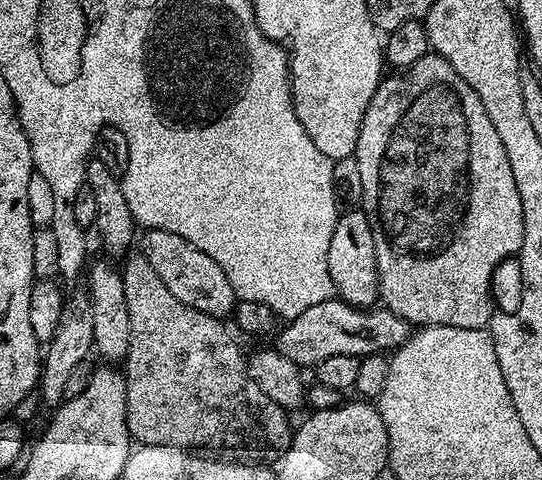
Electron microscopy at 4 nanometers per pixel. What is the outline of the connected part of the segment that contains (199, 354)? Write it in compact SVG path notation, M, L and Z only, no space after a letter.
M131 252L121 262L120 272L124 279L124 300L128 303L128 315L132 326L132 343L128 347L128 355L124 362L126 414L128 415L128 431L131 438L139 446L167 445L170 448L187 451L223 449L226 452L223 454L233 455L246 463L262 463L265 462L265 457L275 456L274 458L277 458L285 453L292 436L292 424L290 425L289 419L286 418L289 417L287 410L281 409L276 403L272 403L272 399L268 399L268 395L264 395L264 391L260 391L260 387L256 387L256 383L246 366L247 358L244 353L242 357L241 347L234 342L235 334L233 332L230 334L226 330L227 322L212 315L204 315L204 311L196 311L192 307L188 307L188 303L180 303L180 299L176 299L176 295L172 295L172 291L168 291L168 287L164 287L164 283L160 283L160 275L156 275L156 271L152 271L152 263L148 263L148 259L141 252Z

